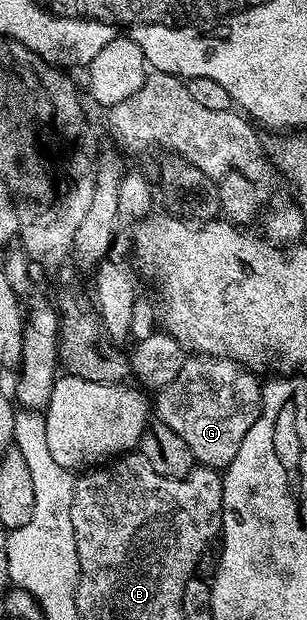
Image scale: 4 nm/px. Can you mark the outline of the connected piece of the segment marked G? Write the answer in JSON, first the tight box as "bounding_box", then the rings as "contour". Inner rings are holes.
{"bounding_box":[154,359,258,471],"contour":[[[220,359],[194,360],[198,361],[187,360],[177,378],[155,394],[154,413],[160,416],[157,418],[163,424],[170,427],[170,431],[186,439],[186,447],[190,447],[201,466],[223,471],[238,455],[242,439],[246,439],[256,424],[258,409],[251,405],[250,394],[232,389],[241,373],[235,364]],[[224,388],[232,390],[223,393]],[[208,392],[212,392],[212,401],[208,398]]]}

